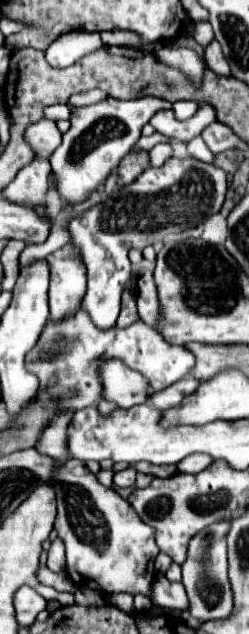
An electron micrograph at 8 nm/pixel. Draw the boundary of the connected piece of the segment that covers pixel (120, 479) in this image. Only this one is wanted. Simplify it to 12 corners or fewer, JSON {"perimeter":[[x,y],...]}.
{"perimeter":[[125,468],[113,476],[115,486],[133,486],[135,468]]}

